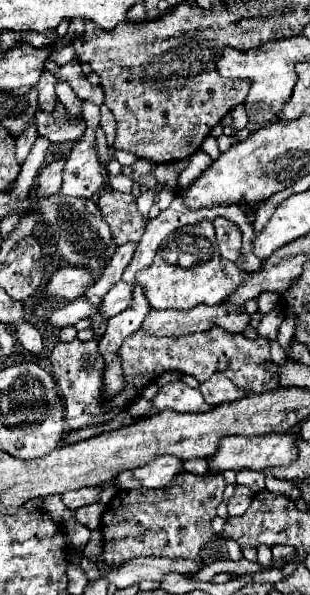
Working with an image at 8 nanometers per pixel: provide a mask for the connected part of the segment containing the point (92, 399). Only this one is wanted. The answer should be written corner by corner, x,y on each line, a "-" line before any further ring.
75,338
73,342
59,342
51,354
51,364
53,364
55,380
63,392
65,418
73,430
79,430
79,428
91,424
91,420
95,416
109,410
109,408
103,408
101,384
103,384
105,370
103,370
103,358
97,350
97,340
79,342

